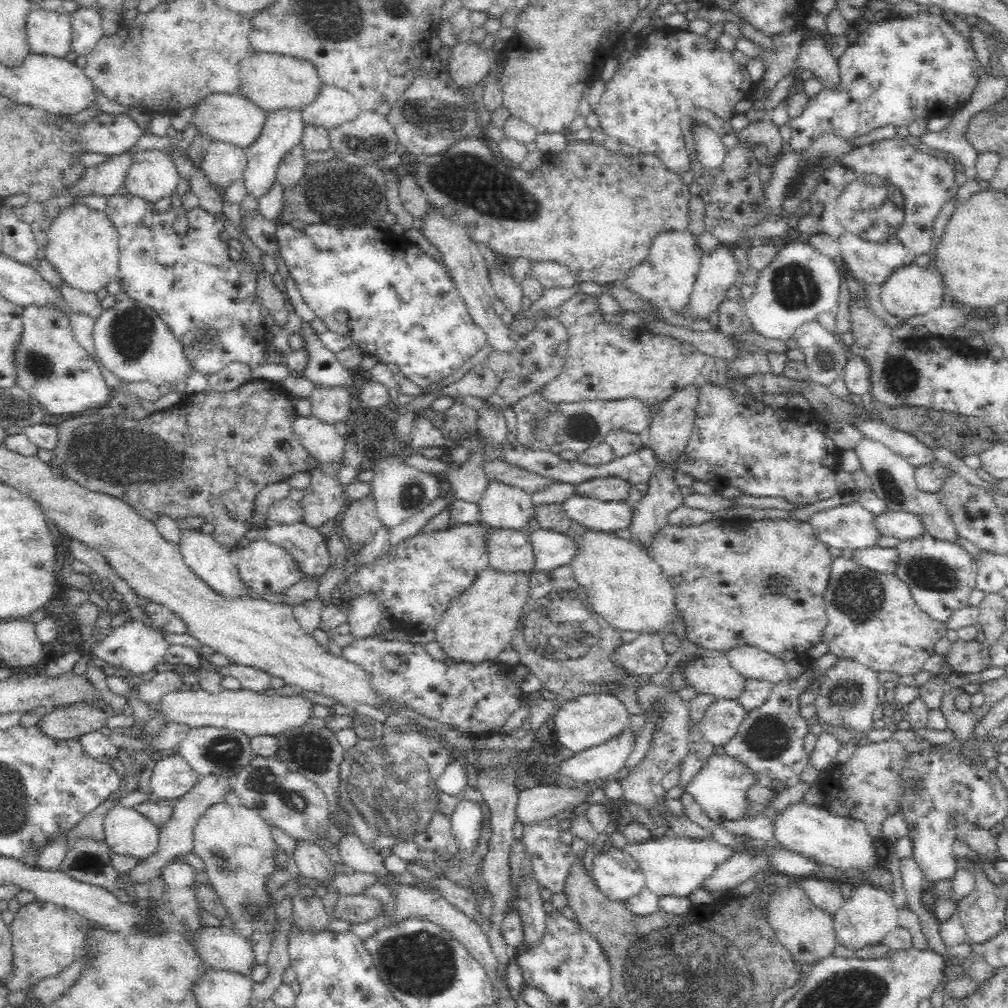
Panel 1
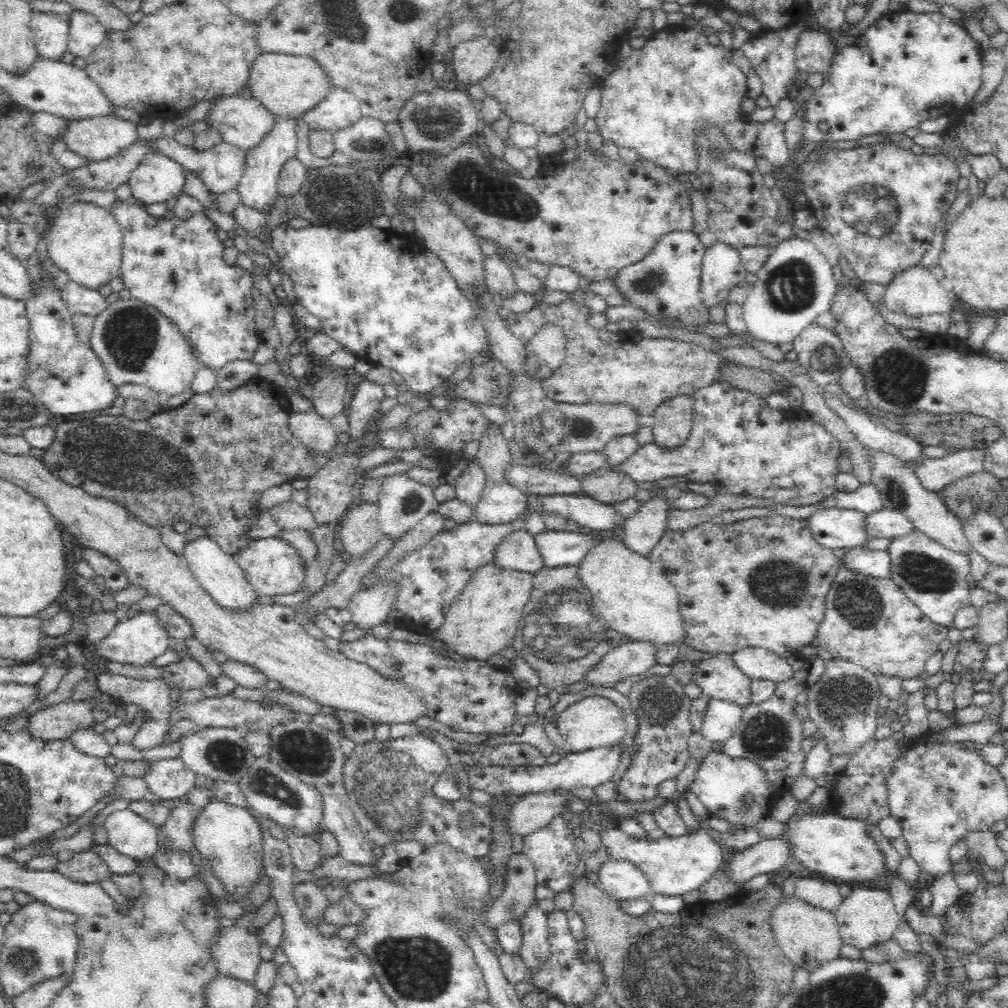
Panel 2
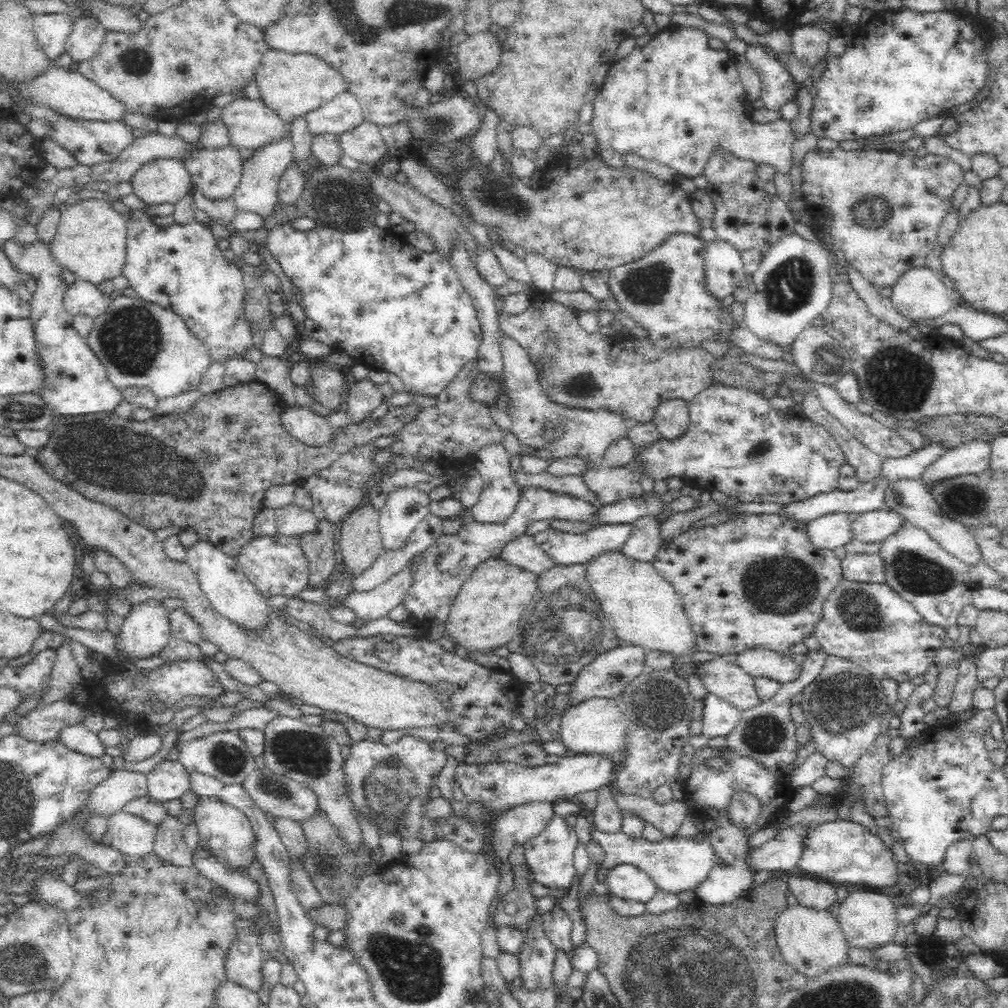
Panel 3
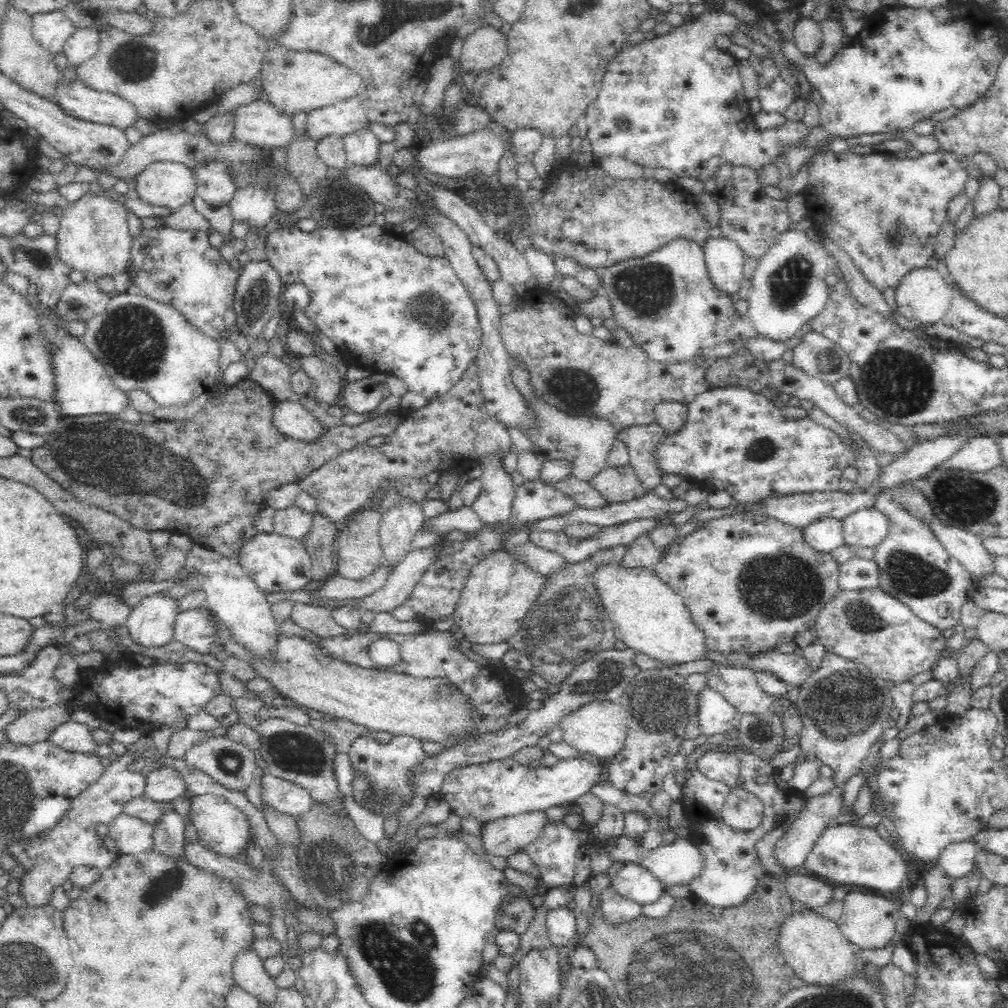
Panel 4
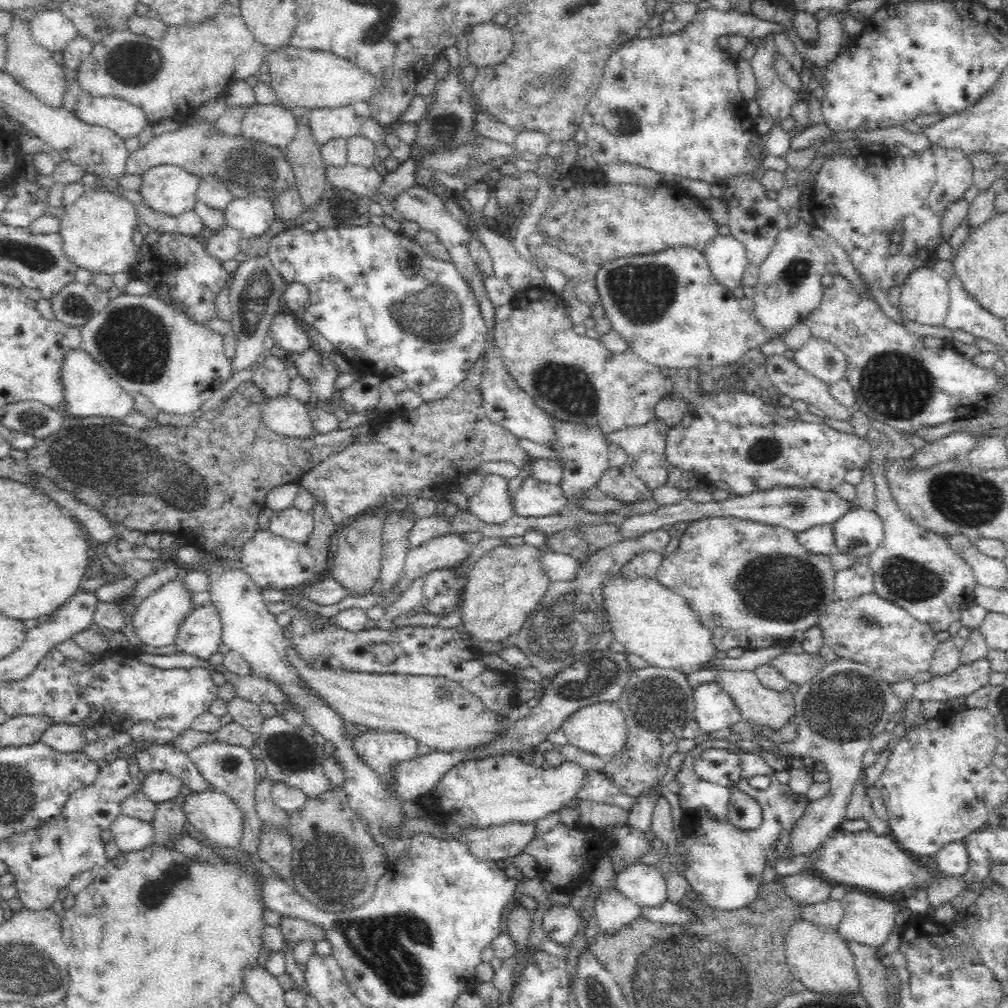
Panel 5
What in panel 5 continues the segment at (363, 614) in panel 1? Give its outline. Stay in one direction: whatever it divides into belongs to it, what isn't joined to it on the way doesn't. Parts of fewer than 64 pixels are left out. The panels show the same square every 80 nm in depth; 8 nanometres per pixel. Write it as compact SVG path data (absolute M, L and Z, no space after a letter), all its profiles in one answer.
M458 532L434 537L417 547L412 547L407 552L395 583L389 589L382 590L375 606L387 609L410 588L414 580L423 578L435 568L453 565L468 558L471 551L471 543L468 543L462 537L462 533Z

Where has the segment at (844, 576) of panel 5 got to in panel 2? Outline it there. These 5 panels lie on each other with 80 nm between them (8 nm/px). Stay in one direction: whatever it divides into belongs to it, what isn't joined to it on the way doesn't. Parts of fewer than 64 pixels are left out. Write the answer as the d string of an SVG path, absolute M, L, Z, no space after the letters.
M853 548L846 551L841 559L850 567L860 573L874 577L890 577L892 561L887 550L872 550L872 548Z

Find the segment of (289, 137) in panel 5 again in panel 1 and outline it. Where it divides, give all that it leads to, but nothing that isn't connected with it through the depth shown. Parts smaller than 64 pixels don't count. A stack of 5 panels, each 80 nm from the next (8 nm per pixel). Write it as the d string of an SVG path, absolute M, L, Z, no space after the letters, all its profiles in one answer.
M238 92L212 93L198 99L192 105L192 126L198 135L206 135L212 141L235 144L240 148L248 148L258 136L260 127L264 122L266 112L248 102Z

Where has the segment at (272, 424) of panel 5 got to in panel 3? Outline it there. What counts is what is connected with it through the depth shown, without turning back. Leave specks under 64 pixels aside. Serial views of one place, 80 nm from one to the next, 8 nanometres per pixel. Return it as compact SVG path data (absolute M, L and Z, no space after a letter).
M288 406L282 416L282 424L290 435L308 446L326 446L334 438L334 428L329 418L304 406Z

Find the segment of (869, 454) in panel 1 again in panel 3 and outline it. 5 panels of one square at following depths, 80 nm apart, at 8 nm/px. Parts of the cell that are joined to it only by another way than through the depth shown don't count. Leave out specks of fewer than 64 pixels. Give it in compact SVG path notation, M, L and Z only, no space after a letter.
M900 477L895 481L886 485L882 498L883 507L899 512L901 516L920 530L926 532L930 538L933 538L946 552L957 556L964 561L968 566L976 566L978 562L982 561L980 551L974 539L969 535L967 528L962 522L947 516L944 511L940 509L938 501L934 499L932 491L927 487L921 479L914 477Z

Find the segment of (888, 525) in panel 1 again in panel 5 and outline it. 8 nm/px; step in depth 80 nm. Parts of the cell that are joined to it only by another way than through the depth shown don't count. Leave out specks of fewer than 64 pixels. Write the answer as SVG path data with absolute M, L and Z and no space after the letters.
M858 506L835 523L836 550L858 558L873 553L884 538L884 522L875 510Z

